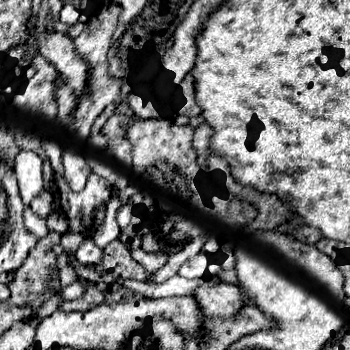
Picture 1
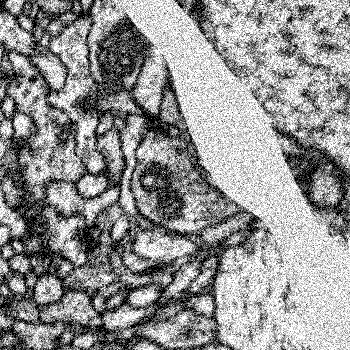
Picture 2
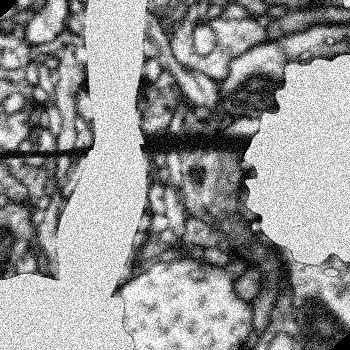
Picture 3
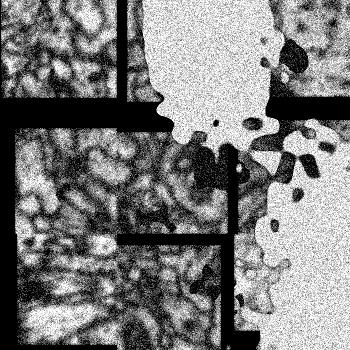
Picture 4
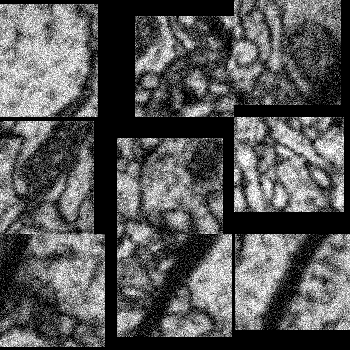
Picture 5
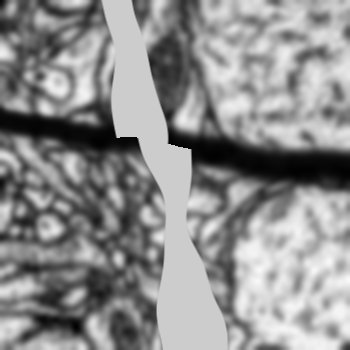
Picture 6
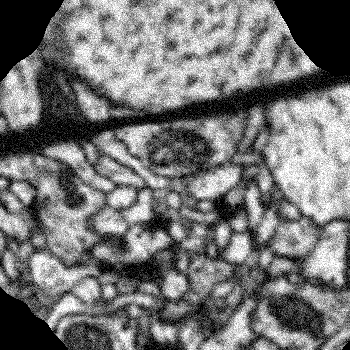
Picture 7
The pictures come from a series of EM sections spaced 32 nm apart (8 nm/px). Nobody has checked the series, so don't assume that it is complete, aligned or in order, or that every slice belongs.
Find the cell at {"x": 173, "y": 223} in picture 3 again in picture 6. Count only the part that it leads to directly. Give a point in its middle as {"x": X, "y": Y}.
{"x": 195, "y": 199}

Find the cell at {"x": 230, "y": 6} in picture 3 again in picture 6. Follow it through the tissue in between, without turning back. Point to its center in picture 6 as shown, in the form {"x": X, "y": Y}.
{"x": 69, "y": 35}

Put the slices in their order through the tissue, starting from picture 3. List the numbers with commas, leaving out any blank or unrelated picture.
3, 6, 4, 2, 7, 5, 1

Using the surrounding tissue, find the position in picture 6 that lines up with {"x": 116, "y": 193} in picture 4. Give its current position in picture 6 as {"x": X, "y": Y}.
{"x": 69, "y": 158}

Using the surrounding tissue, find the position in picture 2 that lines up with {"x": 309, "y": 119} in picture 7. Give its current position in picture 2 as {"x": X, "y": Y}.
{"x": 270, "y": 267}

